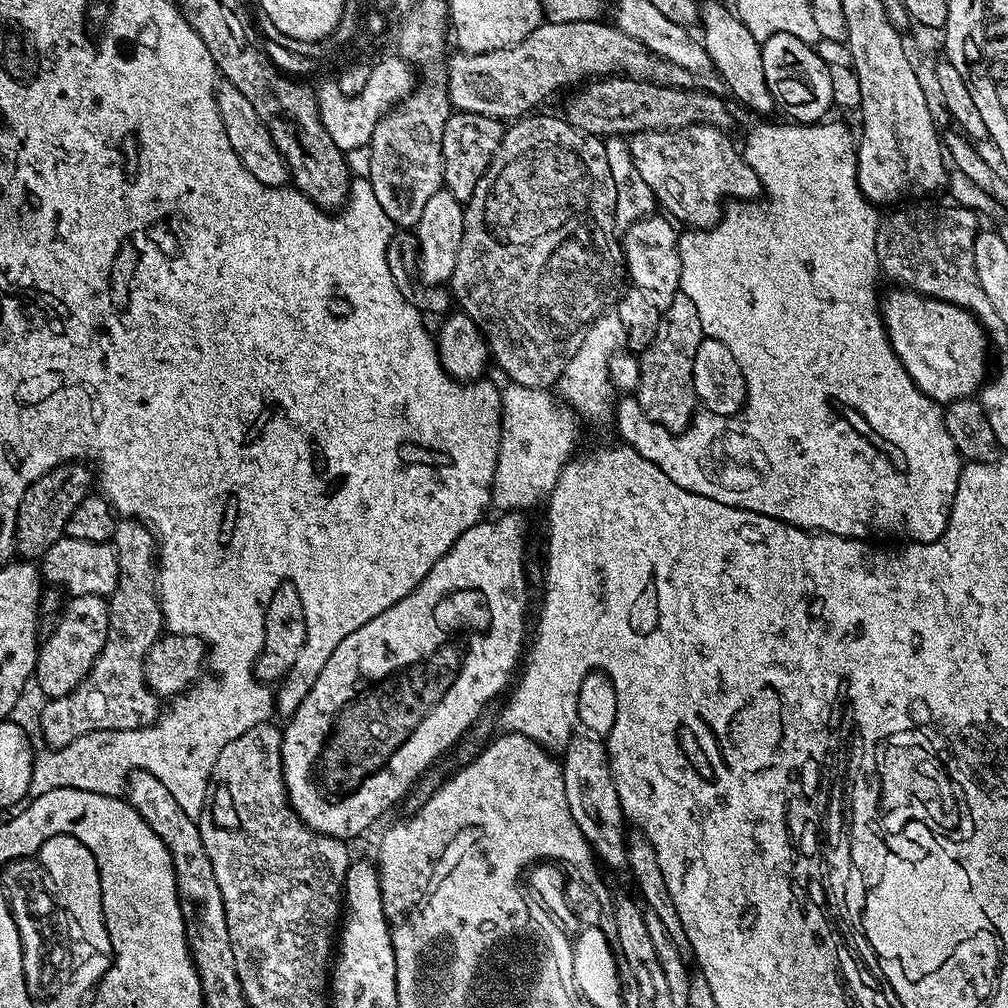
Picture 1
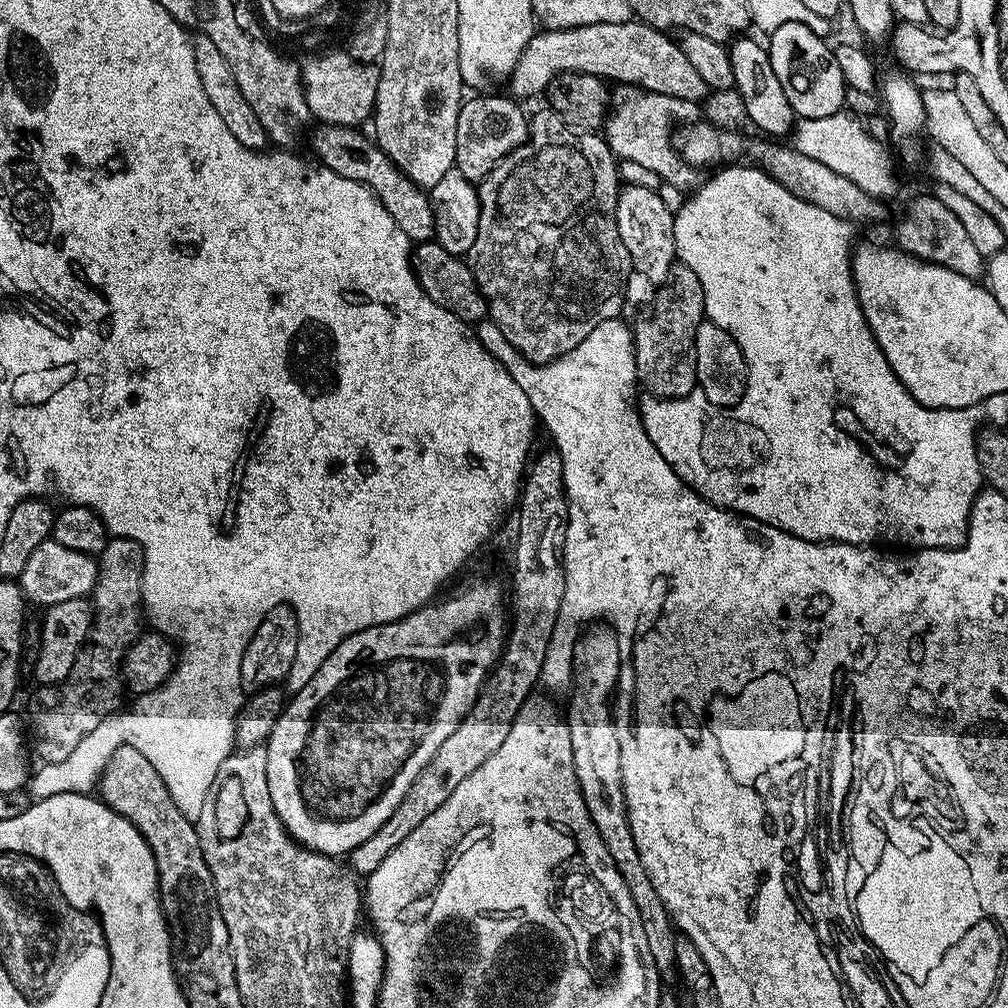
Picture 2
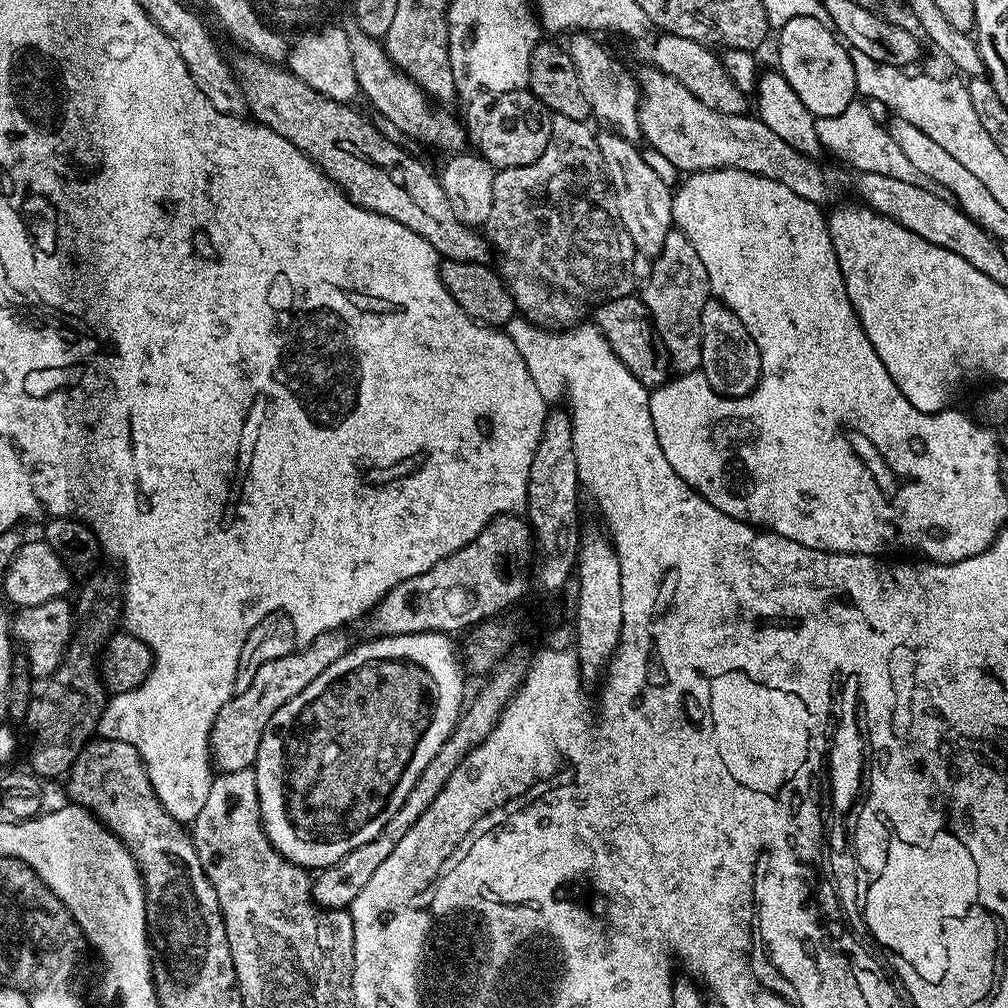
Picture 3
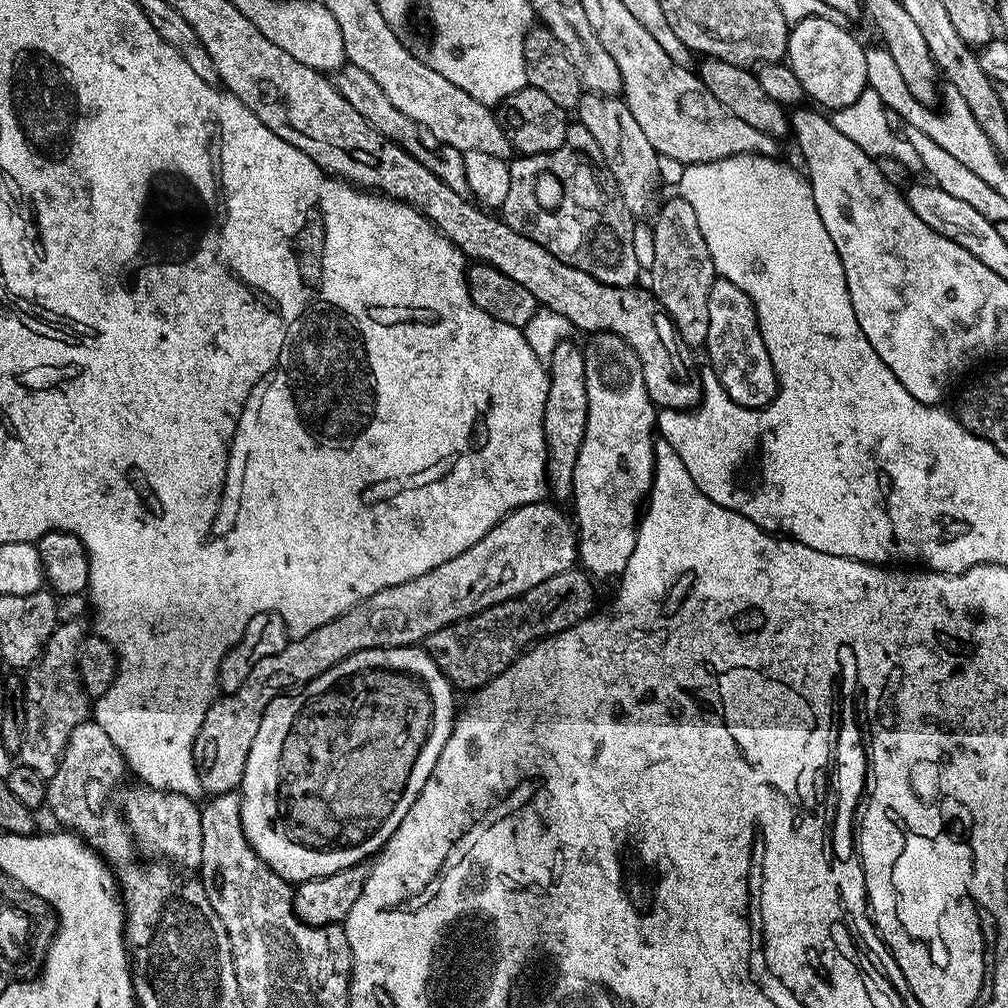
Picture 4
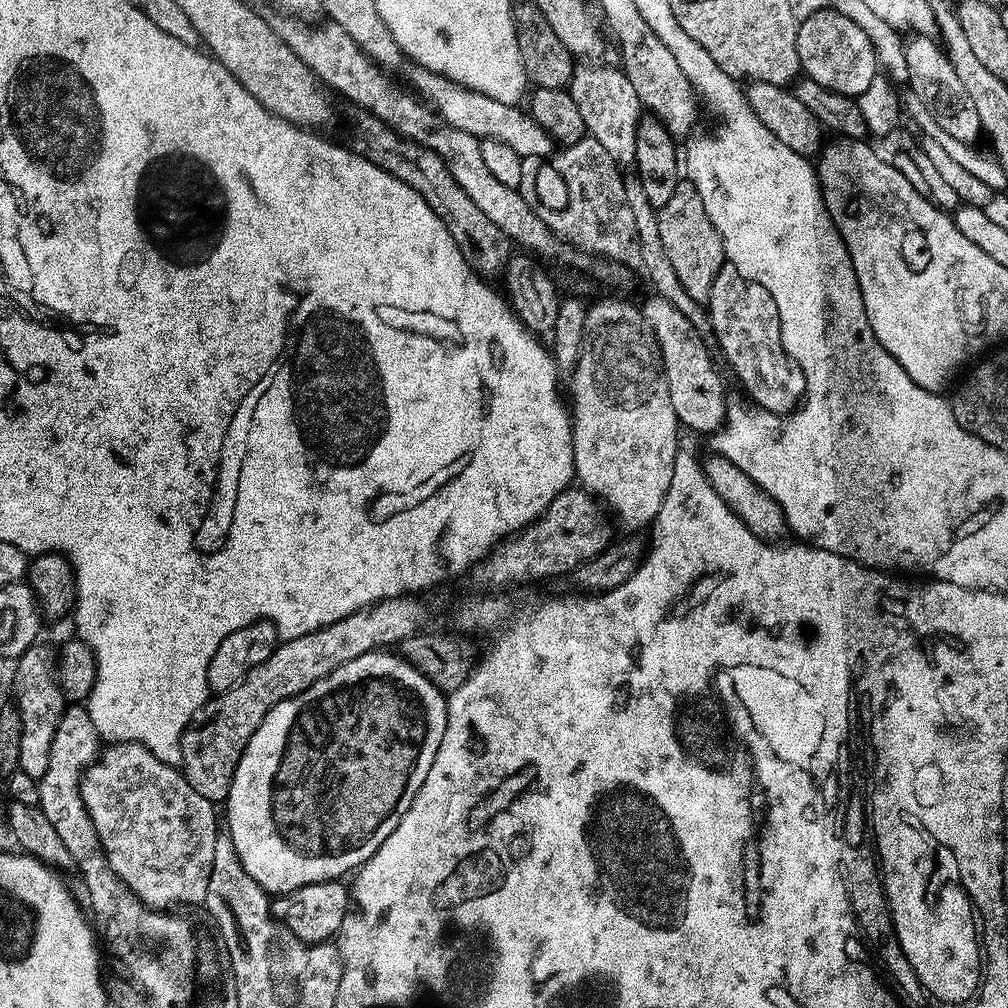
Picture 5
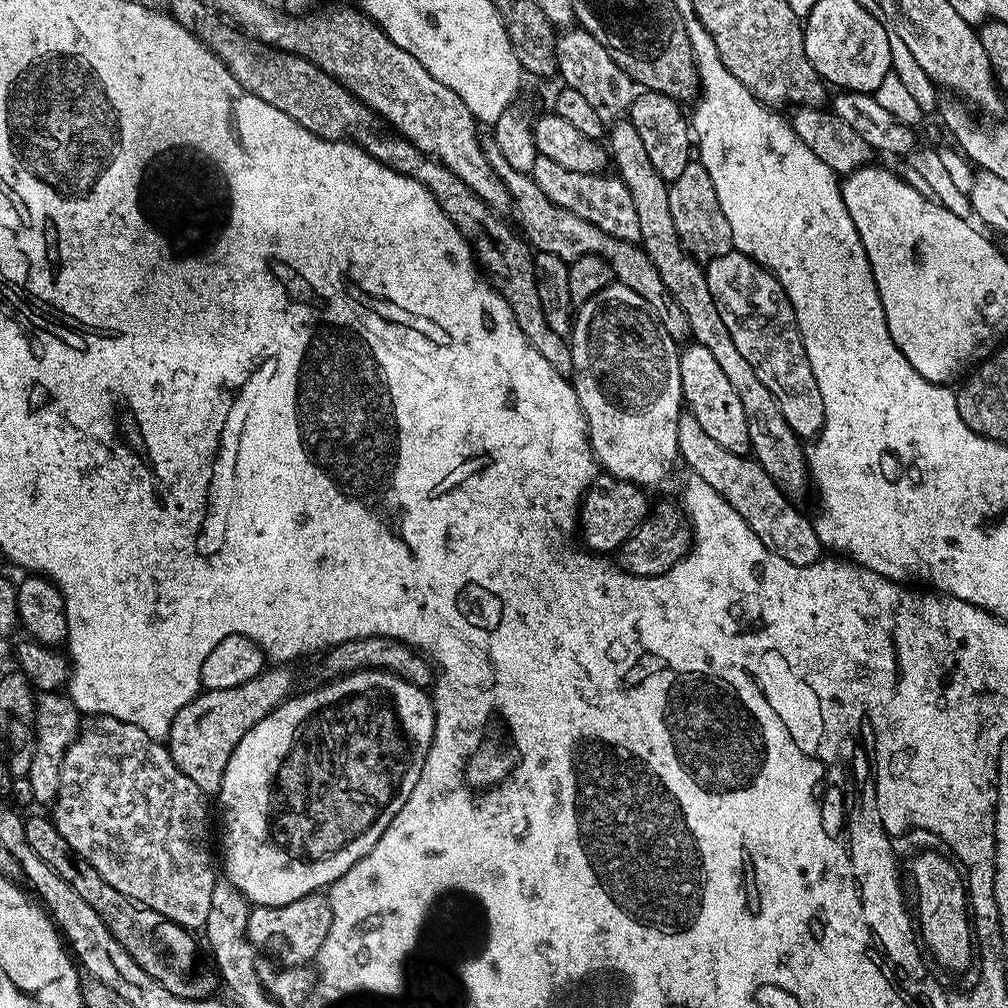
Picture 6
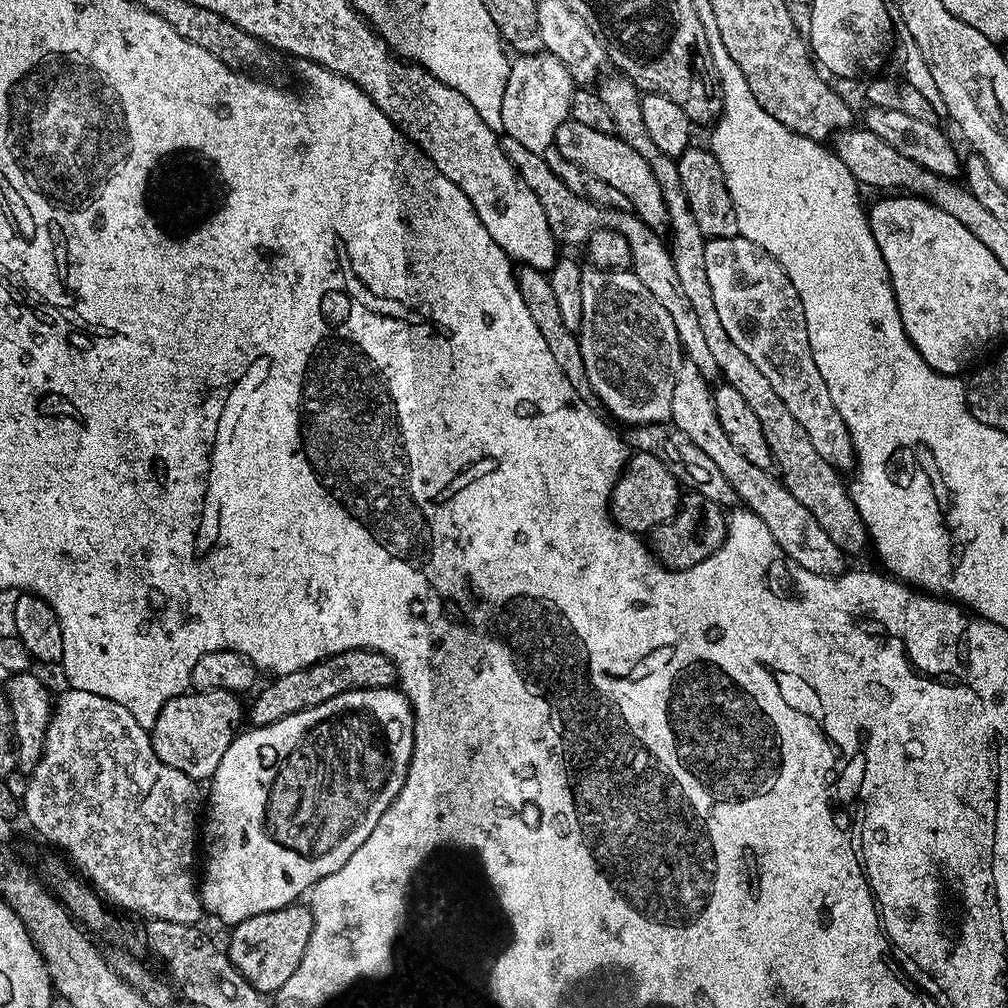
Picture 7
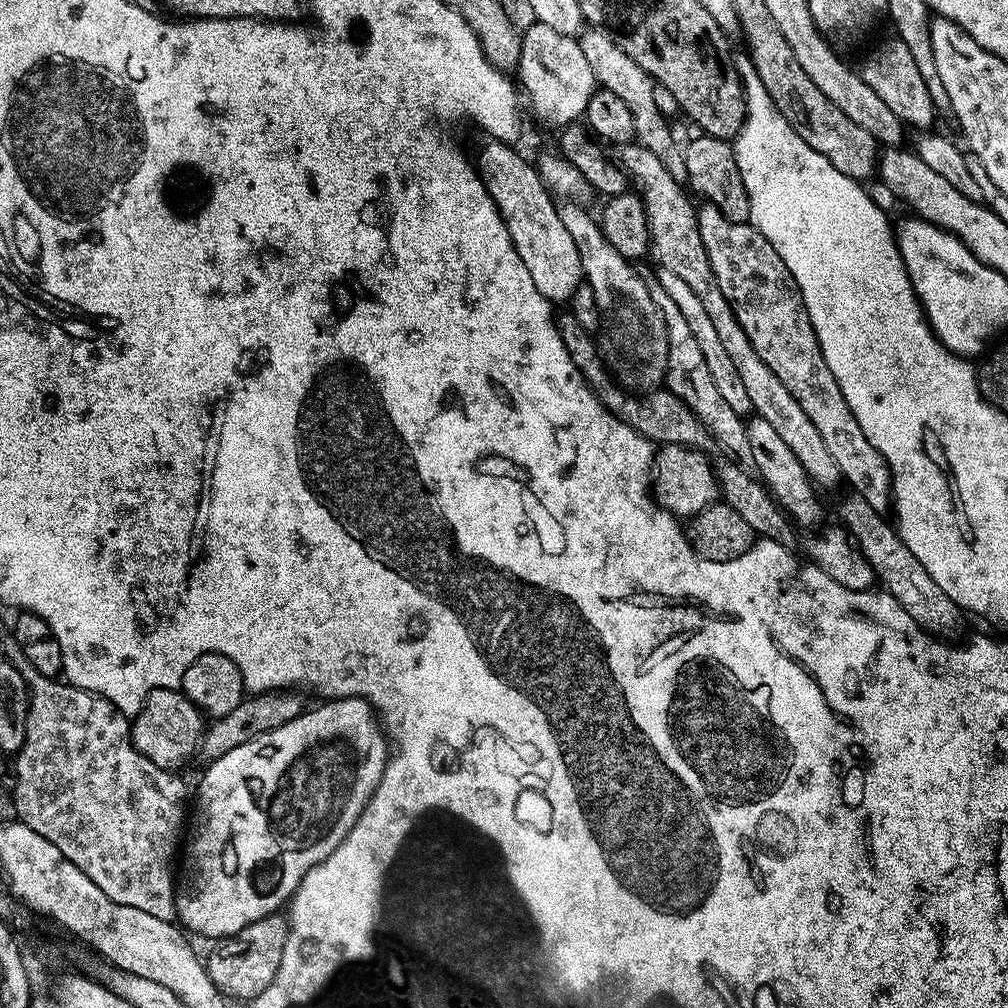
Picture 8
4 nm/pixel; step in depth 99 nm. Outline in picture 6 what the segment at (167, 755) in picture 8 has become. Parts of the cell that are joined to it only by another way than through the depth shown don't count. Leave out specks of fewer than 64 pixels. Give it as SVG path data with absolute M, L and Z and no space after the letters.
M288 666L265 667L264 671L250 682L242 682L242 686L230 686L230 690L204 690L186 706L182 706L178 714L174 714L174 722L170 722L166 737L166 747L174 766L178 766L178 770L182 770L182 774L186 774L186 778L190 778L190 782L197 784L205 794L219 793L226 762L230 762L230 754L234 754L238 742L242 742L242 738L246 738L248 731L258 726L262 718L269 716L279 704L293 695L290 669Z

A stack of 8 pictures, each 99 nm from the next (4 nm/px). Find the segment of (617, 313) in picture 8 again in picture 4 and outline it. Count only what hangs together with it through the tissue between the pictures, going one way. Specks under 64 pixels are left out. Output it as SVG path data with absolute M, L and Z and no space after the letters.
M598 332L589 340L592 341L583 345L588 399L586 434L582 438L582 450L578 450L578 462L574 462L570 500L571 503L576 503L574 523L578 535L579 567L593 581L600 582L610 579L611 576L623 577L630 562L630 554L634 554L638 517L648 493L652 490L652 479L656 473L654 437L658 432L658 409L650 398L646 378L642 378L642 368L632 347L613 332Z

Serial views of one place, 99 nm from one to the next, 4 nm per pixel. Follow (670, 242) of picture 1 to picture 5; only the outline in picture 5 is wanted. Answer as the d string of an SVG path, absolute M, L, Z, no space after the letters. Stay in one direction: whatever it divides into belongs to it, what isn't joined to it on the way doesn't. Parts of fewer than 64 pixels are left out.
M580 62L572 69L572 81L567 86L567 91L572 93L574 102L582 113L587 135L592 136L598 142L602 142L602 147L606 149L606 154L616 161L617 165L631 165L635 158L635 136L638 134L638 126L642 117L642 105L638 94L634 94L634 86L630 86L630 78L619 67L607 68L604 62Z

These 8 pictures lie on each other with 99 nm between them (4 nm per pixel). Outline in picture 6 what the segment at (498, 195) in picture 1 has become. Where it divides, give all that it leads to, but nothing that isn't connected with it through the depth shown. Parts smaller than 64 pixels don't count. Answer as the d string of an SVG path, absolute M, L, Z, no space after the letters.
M543 158L537 159L530 175L554 203L590 222L597 233L619 240L639 241L638 210L634 210L634 198L630 198L630 190L619 175L578 173Z

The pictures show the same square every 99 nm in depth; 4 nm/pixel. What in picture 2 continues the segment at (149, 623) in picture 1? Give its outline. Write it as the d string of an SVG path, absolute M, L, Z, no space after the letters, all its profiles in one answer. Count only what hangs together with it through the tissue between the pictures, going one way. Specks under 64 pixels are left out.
M112 536L108 545L100 551L98 557L100 569L96 585L92 587L90 599L92 602L92 629L88 631L88 640L80 647L78 658L66 674L66 678L60 684L46 684L37 687L36 693L28 700L28 716L26 715L26 728L30 733L30 748L37 761L53 764L62 762L62 758L70 758L70 754L90 734L90 730L98 727L98 722L102 722L106 717L121 711L122 703L120 699L126 696L125 683L121 677L121 664L127 650L142 633L140 627L145 619L146 613L142 607L142 574L144 573L144 551L140 549L140 544L133 540L128 540L125 536Z

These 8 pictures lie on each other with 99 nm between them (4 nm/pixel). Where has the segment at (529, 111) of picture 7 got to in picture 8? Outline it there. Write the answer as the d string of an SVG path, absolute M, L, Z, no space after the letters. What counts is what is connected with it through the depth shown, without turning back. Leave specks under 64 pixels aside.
M534 23L523 29L519 72L519 83L525 84L522 90L528 94L528 104L544 124L577 123L587 113L590 98L598 91L597 80L580 49L579 39L558 34L558 30L550 30L545 24Z

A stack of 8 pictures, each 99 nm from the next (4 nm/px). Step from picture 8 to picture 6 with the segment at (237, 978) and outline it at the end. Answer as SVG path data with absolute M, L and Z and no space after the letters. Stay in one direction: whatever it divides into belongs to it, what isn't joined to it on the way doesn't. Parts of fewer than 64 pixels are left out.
M313 894L286 902L286 906L253 907L248 913L247 937L261 952L275 958L281 965L308 966L315 961L322 942L326 940L331 921L327 895Z

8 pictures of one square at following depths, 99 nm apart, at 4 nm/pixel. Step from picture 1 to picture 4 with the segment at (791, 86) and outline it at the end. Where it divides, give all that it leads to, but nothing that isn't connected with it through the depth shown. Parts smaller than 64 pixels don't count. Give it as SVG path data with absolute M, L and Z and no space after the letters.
M811 16L793 25L788 35L786 62L797 75L805 95L826 110L836 111L856 102L868 85L865 45L860 44L845 28L834 21Z

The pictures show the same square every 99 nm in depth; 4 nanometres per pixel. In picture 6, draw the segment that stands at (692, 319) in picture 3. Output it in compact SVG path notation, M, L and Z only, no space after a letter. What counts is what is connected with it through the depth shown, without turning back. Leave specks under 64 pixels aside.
M699 162L688 164L686 170L669 183L668 197L670 215L674 218L674 230L678 230L680 241L697 260L707 262L733 251L730 222L726 222L726 214L722 214L718 206L718 198L714 194L714 182L710 182L710 174Z

